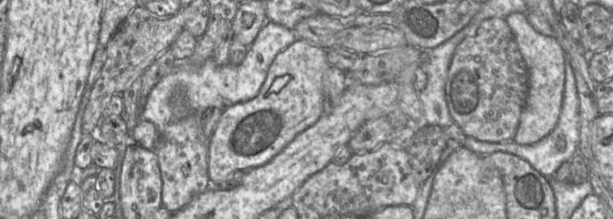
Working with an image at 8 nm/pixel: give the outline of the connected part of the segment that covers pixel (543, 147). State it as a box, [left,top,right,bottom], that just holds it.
[465,55,580,178]

